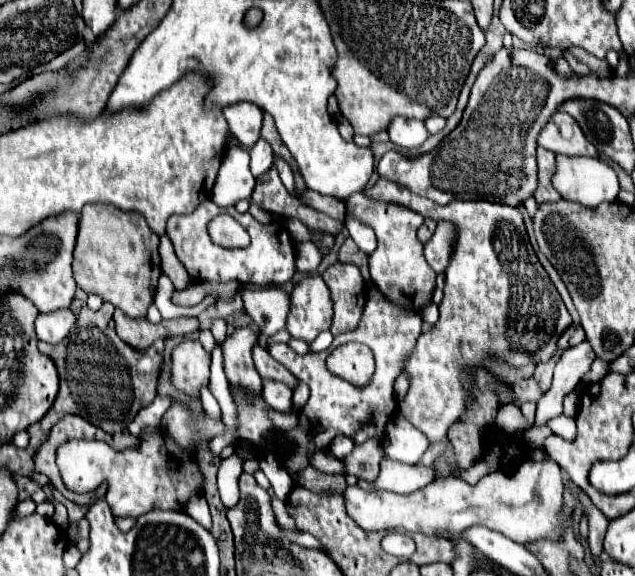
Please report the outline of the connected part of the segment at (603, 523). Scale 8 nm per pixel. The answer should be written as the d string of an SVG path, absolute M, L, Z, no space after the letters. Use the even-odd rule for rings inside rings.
M577 490L577 500L583 506L583 516L587 516L589 534L591 534L591 554L595 560L599 560L599 554L603 550L603 536L609 526L609 520L595 508L595 504L587 498L583 490Z

